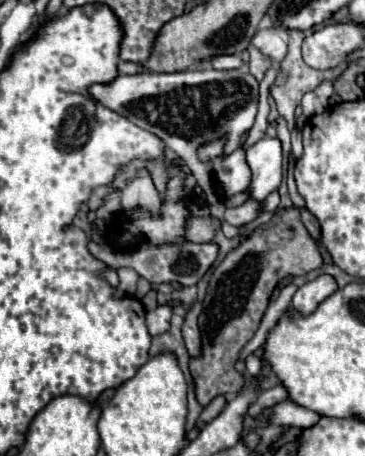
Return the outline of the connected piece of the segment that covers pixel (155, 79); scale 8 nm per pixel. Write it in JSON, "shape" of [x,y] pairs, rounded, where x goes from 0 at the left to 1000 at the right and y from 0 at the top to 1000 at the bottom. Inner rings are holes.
{"shape":[[[526,149],[471,162],[367,162],[323,167],[301,184],[247,189],[247,206],[301,241],[345,254],[373,276],[427,294],[449,316],[477,329],[526,373],[542,404],[564,421],[570,456],[586,478],[614,487],[608,430],[581,408],[586,355],[553,355],[542,325],[581,307],[614,307],[608,346],[658,320],[658,303],[696,272],[707,246],[707,175],[674,154],[586,154]]]}

